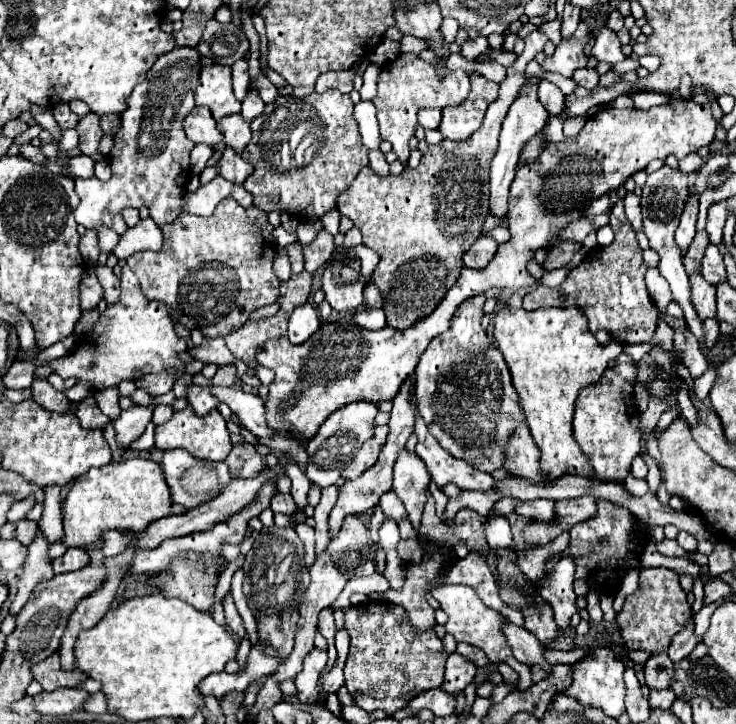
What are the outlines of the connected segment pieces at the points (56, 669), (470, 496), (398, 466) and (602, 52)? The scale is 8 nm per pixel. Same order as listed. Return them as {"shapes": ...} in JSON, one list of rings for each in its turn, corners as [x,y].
{"shapes":[[[[58,650],[50,658],[34,664],[32,666],[32,676],[34,676],[34,680],[38,680],[42,684],[44,692],[54,692],[56,688],[76,688],[88,678],[88,674],[78,670],[78,668],[74,668],[70,672],[64,672],[60,668]]],[[[464,490],[458,498],[450,498],[444,516],[446,518],[454,518],[456,512],[462,510],[462,508],[472,508],[474,512],[484,516],[484,514],[490,512],[492,502],[494,502],[494,492],[492,494],[484,494],[484,492],[466,492]]],[[[402,450],[396,464],[394,464],[394,486],[392,490],[404,502],[408,518],[414,529],[418,531],[422,517],[422,510],[426,504],[426,486],[430,484],[430,474],[426,464],[412,454]]],[[[600,28],[596,34],[596,44],[592,48],[592,56],[600,62],[608,62],[608,64],[616,64],[622,62],[626,56],[622,52],[622,44],[616,36],[614,30],[610,28]]]]}

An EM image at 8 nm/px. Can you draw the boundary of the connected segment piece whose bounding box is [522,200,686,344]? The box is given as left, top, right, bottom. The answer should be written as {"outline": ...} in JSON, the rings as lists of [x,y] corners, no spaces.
{"outline":[[[618,200],[610,212],[610,226],[614,230],[614,242],[606,248],[596,248],[592,252],[586,254],[584,262],[574,268],[568,278],[558,286],[558,288],[548,288],[544,284],[536,284],[532,290],[528,290],[524,294],[524,308],[526,310],[536,310],[536,308],[542,308],[542,306],[580,306],[584,308],[584,314],[588,318],[588,326],[592,332],[598,332],[598,330],[606,330],[616,342],[620,344],[640,344],[640,342],[650,342],[654,338],[654,332],[658,328],[658,318],[666,320],[672,330],[686,330],[686,322],[682,318],[672,318],[668,314],[660,314],[660,310],[654,306],[648,290],[646,290],[646,282],[644,282],[644,274],[648,270],[648,266],[644,264],[642,260],[642,248],[638,246],[638,240],[636,240],[636,232],[632,228],[632,224],[628,222],[626,214],[624,214],[624,202]]]}

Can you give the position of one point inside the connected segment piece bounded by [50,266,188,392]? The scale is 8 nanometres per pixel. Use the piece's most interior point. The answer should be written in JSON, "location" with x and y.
{"location":[135,337]}

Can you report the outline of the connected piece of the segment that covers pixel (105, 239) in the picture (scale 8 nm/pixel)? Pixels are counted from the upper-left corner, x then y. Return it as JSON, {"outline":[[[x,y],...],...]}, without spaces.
{"outline":[[[176,46],[174,50],[166,52],[162,58],[158,58],[158,62],[150,68],[150,74],[146,76],[146,80],[142,84],[138,84],[128,100],[128,108],[126,112],[122,112],[122,124],[120,130],[114,134],[114,148],[110,150],[108,162],[112,166],[112,178],[108,182],[102,180],[82,180],[82,178],[74,178],[76,180],[76,192],[80,196],[80,206],[74,210],[76,222],[86,226],[88,230],[94,230],[98,236],[98,248],[102,252],[112,252],[116,246],[116,232],[110,230],[102,220],[104,214],[120,214],[124,208],[140,208],[140,206],[148,206],[150,208],[150,218],[162,228],[164,224],[174,222],[180,216],[180,208],[185,208],[189,214],[208,217],[211,216],[216,208],[216,204],[224,198],[233,198],[242,207],[248,208],[253,205],[254,197],[243,186],[238,186],[232,182],[225,180],[218,175],[206,185],[201,185],[195,192],[186,191],[186,176],[190,170],[190,150],[194,148],[194,142],[190,142],[182,130],[182,120],[186,120],[186,114],[190,114],[190,110],[194,110],[194,90],[198,84],[198,74],[202,70],[200,64],[200,52],[196,48],[190,46]]]}

